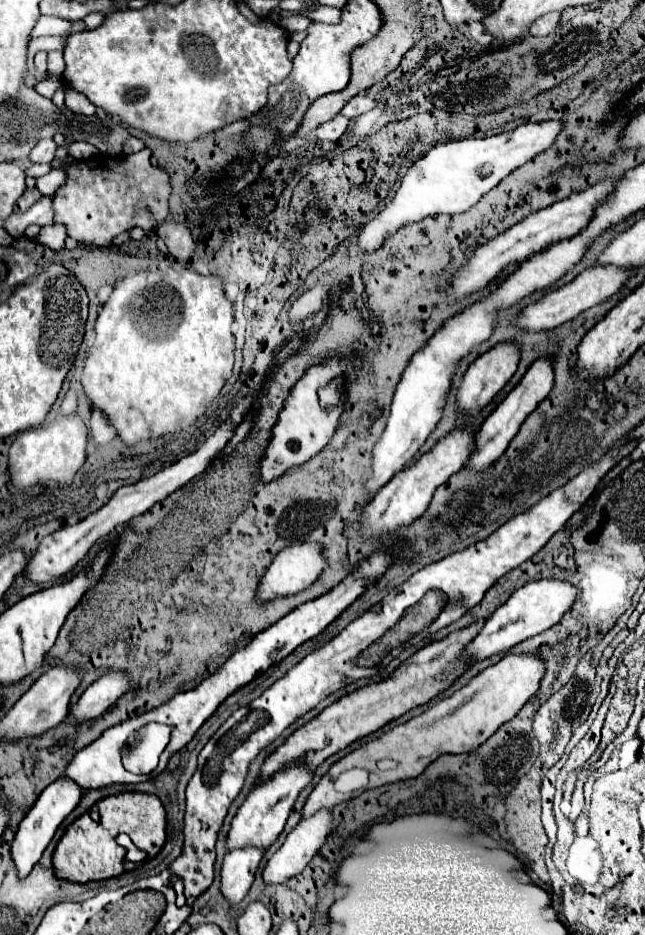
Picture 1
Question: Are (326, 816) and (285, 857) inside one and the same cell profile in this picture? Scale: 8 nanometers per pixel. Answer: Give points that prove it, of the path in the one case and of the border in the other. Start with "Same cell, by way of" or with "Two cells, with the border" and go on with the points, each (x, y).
Same cell, by way of (308, 839)

